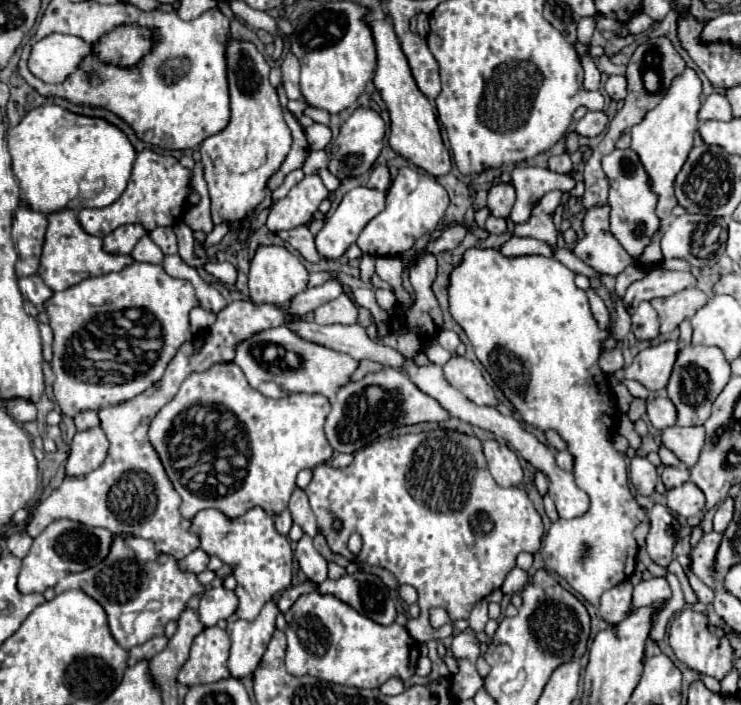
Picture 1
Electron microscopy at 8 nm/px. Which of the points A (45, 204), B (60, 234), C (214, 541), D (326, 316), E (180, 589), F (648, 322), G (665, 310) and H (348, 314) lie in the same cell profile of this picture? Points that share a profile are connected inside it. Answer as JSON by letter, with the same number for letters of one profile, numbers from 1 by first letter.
{"A":1,"B":2,"C":3,"D":4,"E":5,"F":6,"G":7,"H":4}

